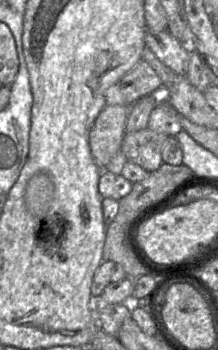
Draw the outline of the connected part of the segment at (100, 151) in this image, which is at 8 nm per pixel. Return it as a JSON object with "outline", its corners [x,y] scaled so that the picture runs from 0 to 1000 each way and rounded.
{"outline":[[[486,300],[408,380],[408,417],[440,471],[468,486],[555,426],[578,346],[606,300]]]}

